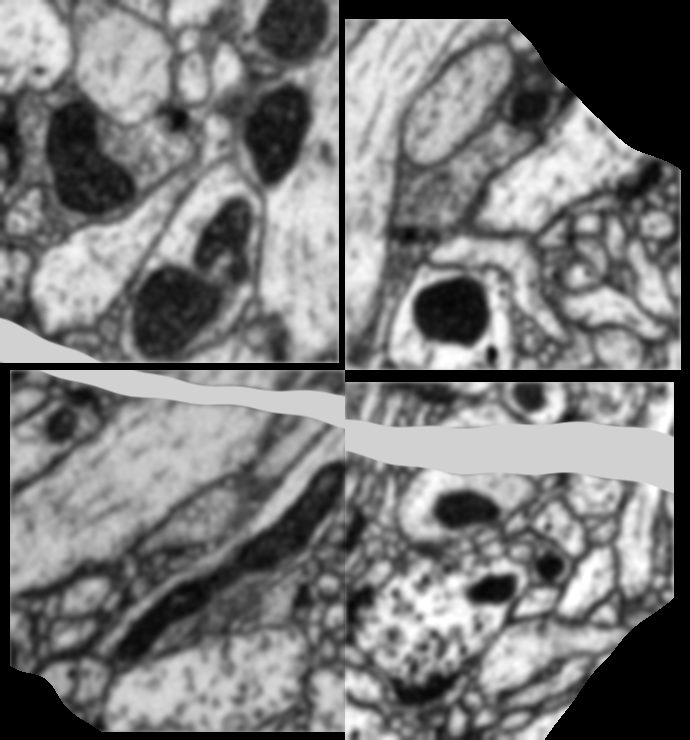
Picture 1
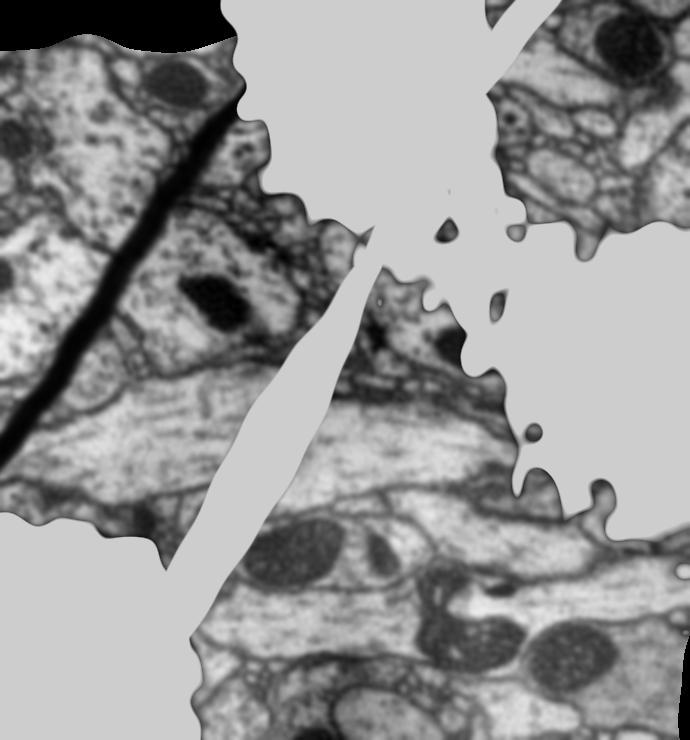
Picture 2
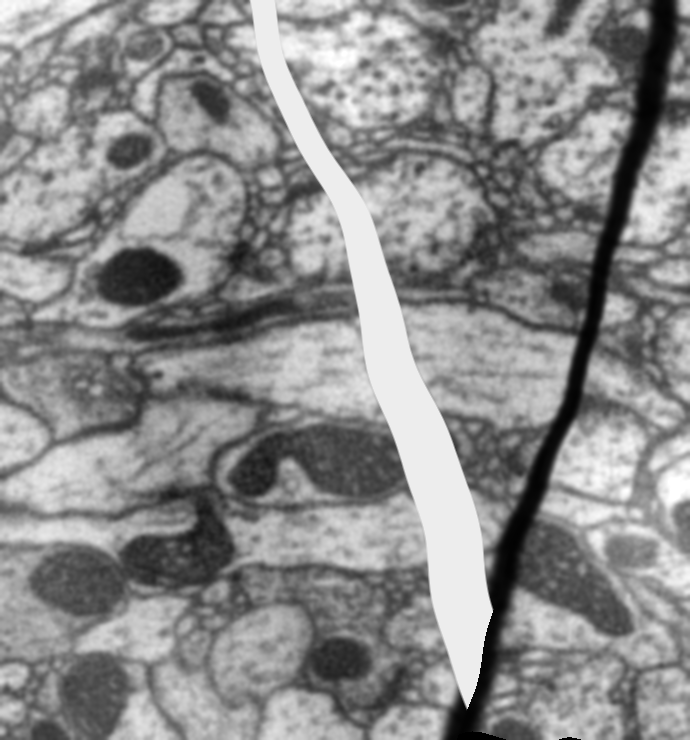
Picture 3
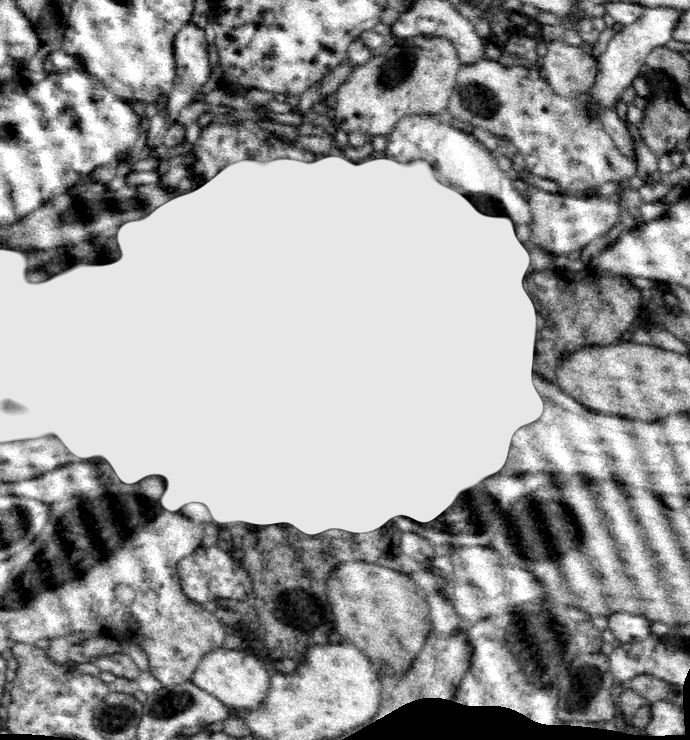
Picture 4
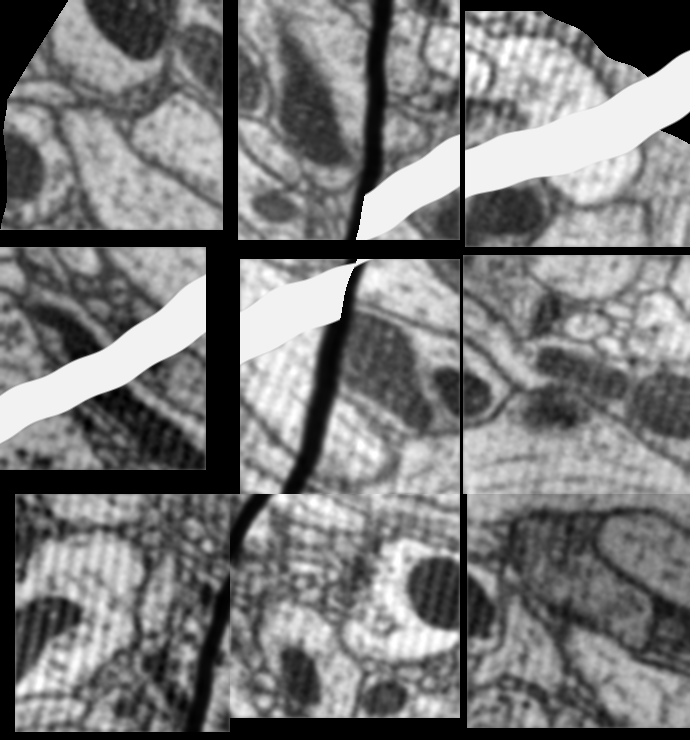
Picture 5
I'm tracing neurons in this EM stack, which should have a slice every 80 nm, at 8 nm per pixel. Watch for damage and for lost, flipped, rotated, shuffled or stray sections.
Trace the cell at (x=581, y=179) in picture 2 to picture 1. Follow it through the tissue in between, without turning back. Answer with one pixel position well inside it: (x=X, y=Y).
(x=620, y=352)

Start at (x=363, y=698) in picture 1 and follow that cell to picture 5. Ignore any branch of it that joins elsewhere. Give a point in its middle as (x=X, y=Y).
(x=151, y=612)

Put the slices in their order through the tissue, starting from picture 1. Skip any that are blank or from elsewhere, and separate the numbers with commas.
1, 5, 4, 3, 2

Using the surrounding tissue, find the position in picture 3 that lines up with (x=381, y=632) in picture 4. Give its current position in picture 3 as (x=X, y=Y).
(x=253, y=679)

